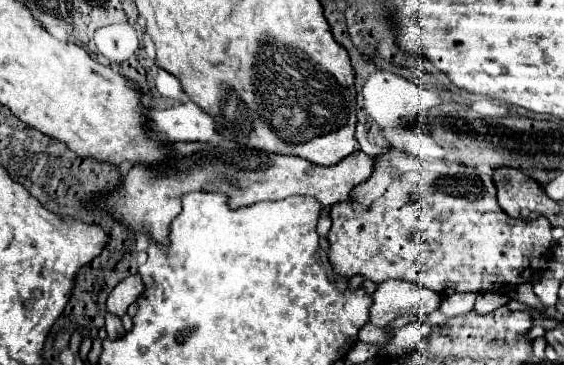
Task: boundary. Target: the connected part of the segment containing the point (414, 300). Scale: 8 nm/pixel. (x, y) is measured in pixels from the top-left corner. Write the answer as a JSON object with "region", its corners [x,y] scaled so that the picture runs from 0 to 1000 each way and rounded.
{"region":[[[688,767],[672,778],[658,805],[661,833],[654,844],[654,877],[668,893],[704,874],[711,863],[761,860],[775,849],[784,814],[768,795],[732,773]]]}

